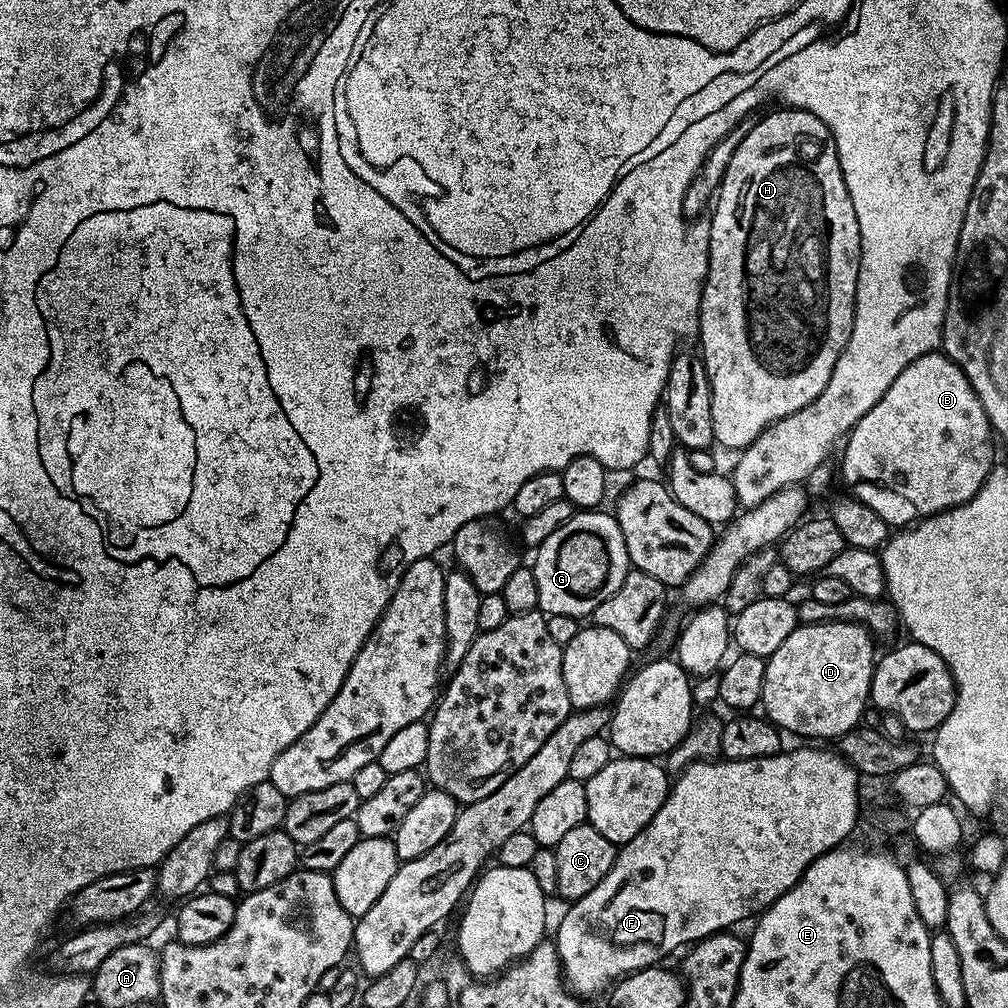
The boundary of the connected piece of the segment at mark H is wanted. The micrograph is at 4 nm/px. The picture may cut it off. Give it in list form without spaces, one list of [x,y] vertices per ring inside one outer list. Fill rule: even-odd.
[[[785,107],[784,112],[772,112],[759,117],[753,129],[742,139],[741,145],[726,166],[719,191],[714,197],[711,209],[712,220],[708,224],[708,277],[704,280],[704,293],[700,303],[699,355],[702,357],[712,391],[711,413],[713,415],[714,440],[724,448],[743,450],[758,438],[764,430],[780,419],[794,415],[809,406],[826,390],[830,374],[846,346],[852,333],[852,319],[856,313],[856,283],[860,273],[860,231],[846,182],[842,178],[840,159],[836,153],[836,143],[830,130],[814,114],[803,112],[801,108]]]

